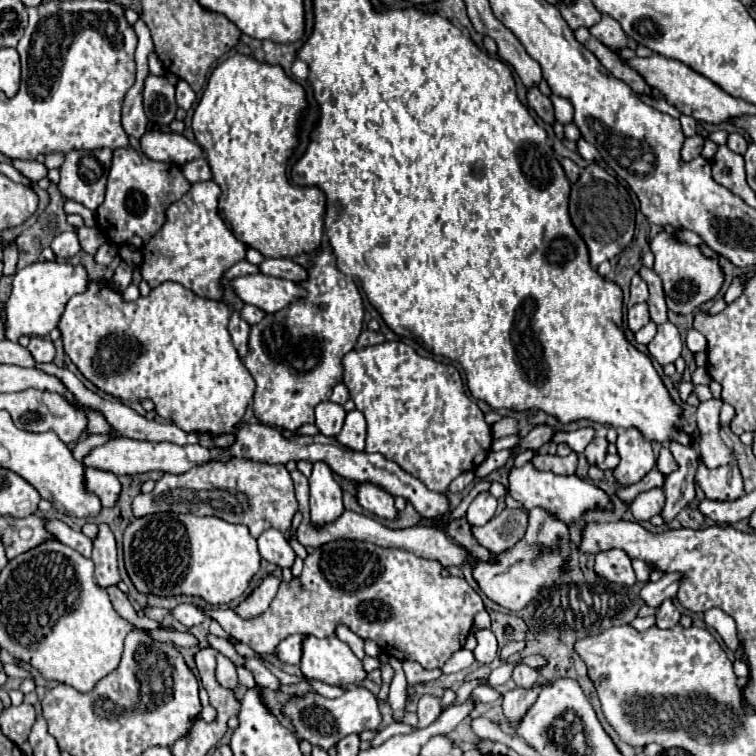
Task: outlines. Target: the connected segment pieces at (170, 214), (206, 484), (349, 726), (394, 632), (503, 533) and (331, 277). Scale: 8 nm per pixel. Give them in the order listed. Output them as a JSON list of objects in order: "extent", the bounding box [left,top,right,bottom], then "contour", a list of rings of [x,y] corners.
[{"extent":[141,180,247,298],"contour":[[[213,180],[197,182],[181,200],[167,208],[167,222],[161,232],[141,248],[145,258],[141,276],[151,288],[163,282],[177,282],[201,298],[221,298],[219,278],[227,268],[245,258],[247,246],[235,238],[219,216],[219,196],[221,188]]]},{"extent":[133,458,297,538],"contour":[[[229,458],[225,462],[209,460],[193,466],[185,474],[163,474],[151,494],[139,494],[133,500],[133,514],[137,518],[155,512],[191,512],[195,516],[217,516],[231,524],[245,524],[253,538],[265,528],[285,532],[297,512],[293,482],[283,464],[253,462],[247,458]]]},{"extent":[283,686,381,750],"contour":[[[363,686],[347,688],[339,698],[323,698],[317,692],[305,692],[301,696],[293,696],[285,706],[283,714],[289,716],[293,724],[293,732],[297,740],[307,740],[311,746],[319,746],[329,750],[337,746],[337,742],[349,734],[361,734],[363,730],[375,730],[381,722],[377,698]]]},{"extent":[201,540,485,668],"contour":[[[337,540],[337,542],[323,544],[323,546],[317,548],[313,554],[309,554],[309,556],[305,558],[305,566],[303,566],[301,576],[299,576],[299,578],[291,578],[289,582],[281,582],[277,596],[273,598],[273,602],[269,604],[269,608],[267,608],[261,616],[257,616],[257,618],[241,618],[241,616],[239,616],[235,610],[231,610],[231,608],[227,608],[227,610],[221,610],[221,608],[207,608],[207,610],[205,610],[205,608],[201,608],[201,610],[203,610],[209,618],[217,620],[235,640],[245,642],[247,646],[251,646],[251,648],[253,648],[255,652],[259,652],[259,654],[273,654],[273,648],[275,648],[281,640],[285,640],[287,636],[291,636],[291,634],[313,634],[313,636],[317,636],[317,638],[331,638],[331,636],[335,636],[335,628],[337,628],[339,624],[343,624],[343,626],[347,626],[351,632],[359,634],[361,638],[371,638],[371,640],[379,646],[379,650],[381,650],[383,654],[387,654],[387,656],[395,656],[395,658],[399,658],[399,660],[415,660],[415,662],[419,662],[423,668],[441,668],[453,652],[457,652],[457,650],[461,650],[461,648],[465,646],[465,638],[467,638],[467,634],[469,634],[469,630],[471,630],[471,626],[473,626],[473,614],[485,610],[485,606],[483,606],[479,594],[477,594],[463,578],[445,580],[445,578],[441,576],[441,570],[443,570],[443,566],[441,566],[437,560],[425,560],[425,558],[419,558],[419,556],[407,552],[407,550],[397,550],[397,548],[385,550],[385,548],[367,544],[367,542]]]},{"extent":[473,508,527,552],"contour":[[[505,508],[501,514],[493,516],[487,524],[475,526],[473,534],[477,536],[477,542],[489,552],[505,552],[505,548],[511,548],[521,540],[527,528],[527,512],[525,510],[511,510]]]},{"extent":[243,248,365,430],"contour":[[[323,248],[317,252],[313,266],[307,268],[307,280],[299,282],[301,288],[305,288],[307,296],[299,298],[297,302],[289,304],[287,308],[265,314],[265,318],[251,326],[249,334],[249,352],[243,360],[245,368],[253,376],[257,388],[253,394],[253,412],[257,420],[265,426],[273,428],[285,428],[285,430],[297,430],[303,424],[315,422],[315,406],[319,402],[329,400],[331,390],[335,384],[343,380],[343,366],[341,360],[347,352],[351,352],[357,344],[357,338],[363,330],[363,316],[365,308],[361,302],[361,294],[357,284],[345,276],[335,266],[335,254],[331,248]]]}]

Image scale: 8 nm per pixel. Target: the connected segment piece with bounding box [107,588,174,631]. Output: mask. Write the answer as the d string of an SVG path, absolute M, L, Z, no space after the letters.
M107 588L107 592L109 592L109 598L111 598L113 608L115 608L117 614L119 614L121 618L125 618L127 622L147 630L161 628L166 631L174 631L173 628L165 627L162 623L158 623L150 618L147 619L145 616L140 617L136 610L133 610L131 602L127 600L127 596L125 596L119 588Z

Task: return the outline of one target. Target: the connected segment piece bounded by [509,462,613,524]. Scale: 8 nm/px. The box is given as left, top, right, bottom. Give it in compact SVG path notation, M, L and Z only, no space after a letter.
M527 462L523 468L513 468L509 474L509 482L511 482L511 496L523 504L523 508L529 512L533 508L543 508L549 514L555 514L557 520L565 522L565 524L573 524L577 520L581 520L581 516L587 510L599 508L599 510L613 510L613 502L611 498L593 482L581 480L579 476L571 474L571 476L559 476L553 472L539 472L533 468L531 462Z

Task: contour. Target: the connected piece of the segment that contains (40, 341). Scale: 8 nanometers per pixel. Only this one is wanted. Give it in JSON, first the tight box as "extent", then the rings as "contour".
{"extent":[29,336,55,362],"contour":[[[33,336],[31,344],[29,344],[29,350],[31,350],[31,354],[37,362],[53,362],[53,358],[55,358],[55,346],[49,338]]]}

